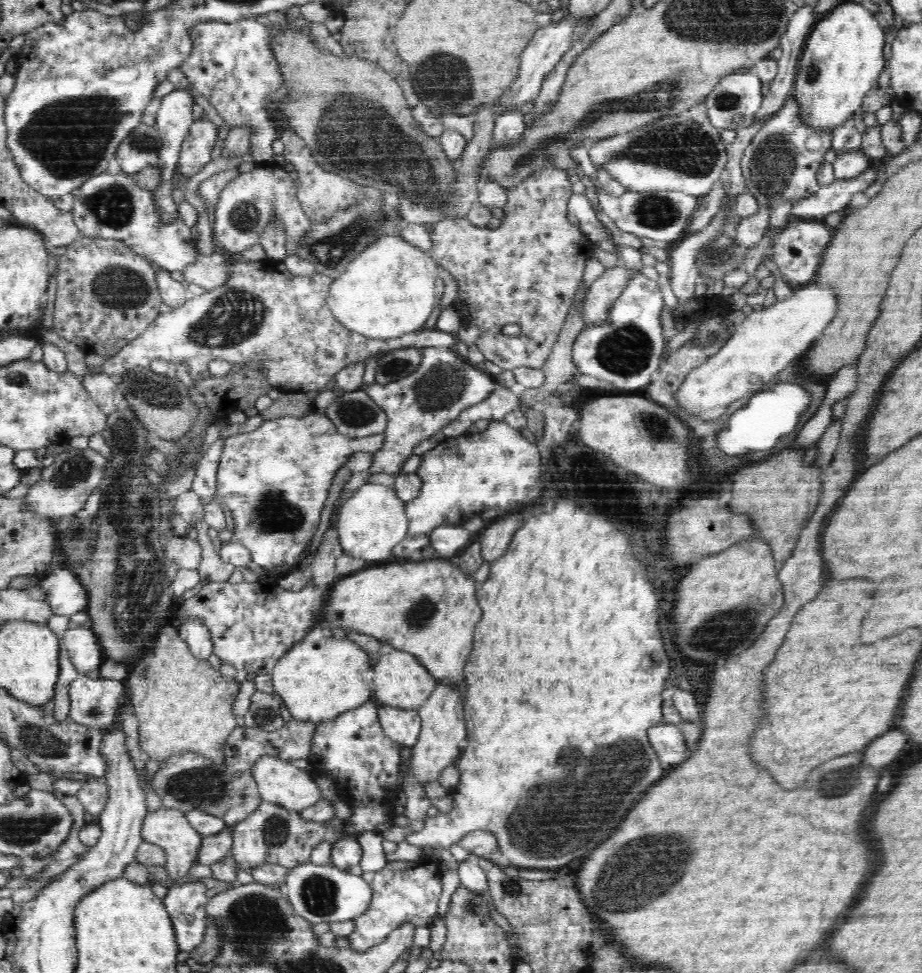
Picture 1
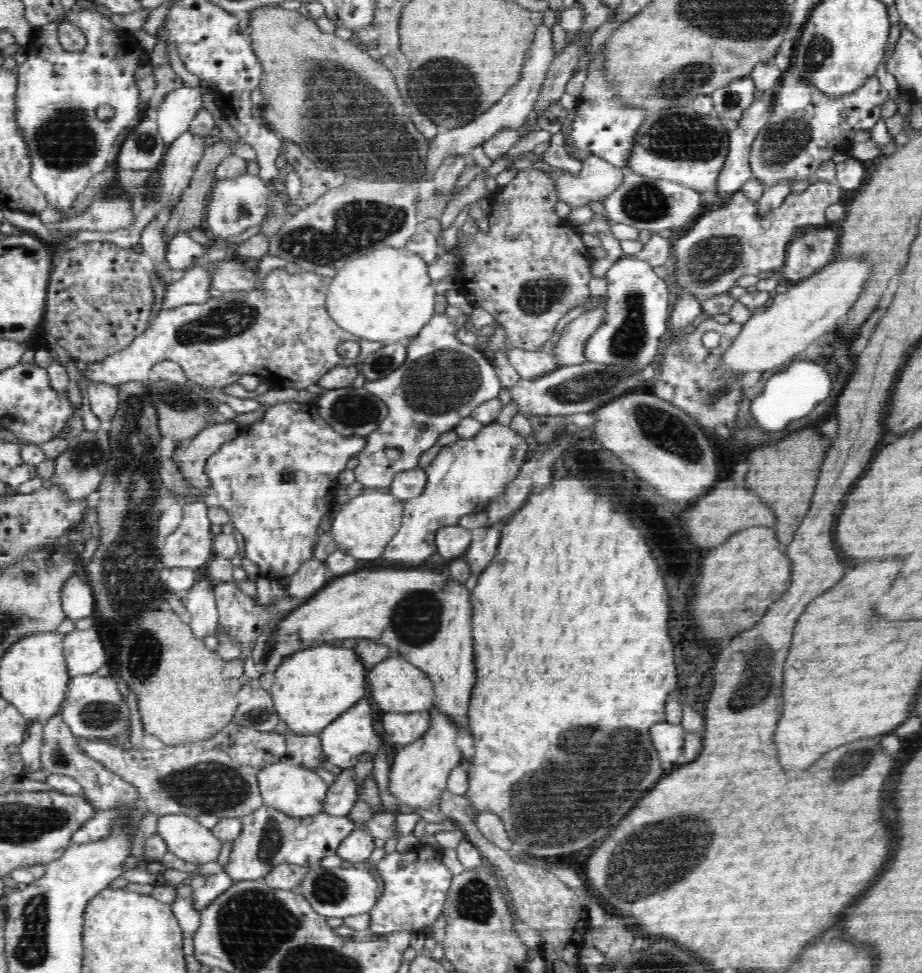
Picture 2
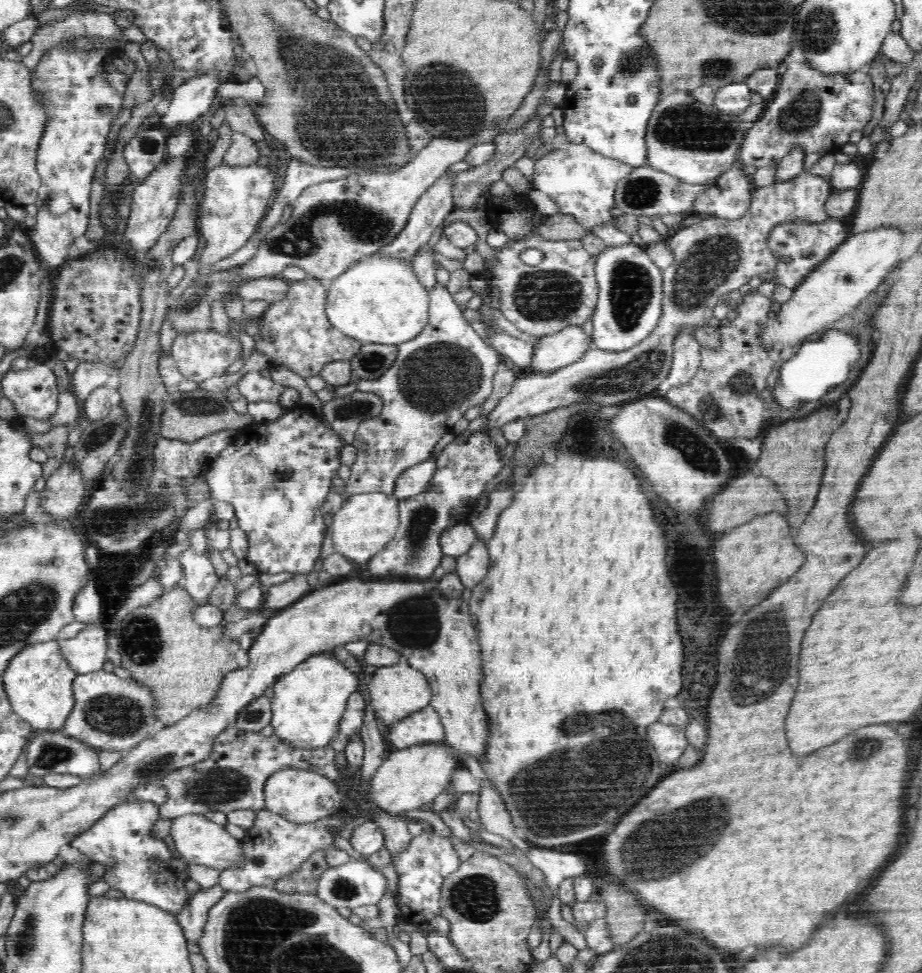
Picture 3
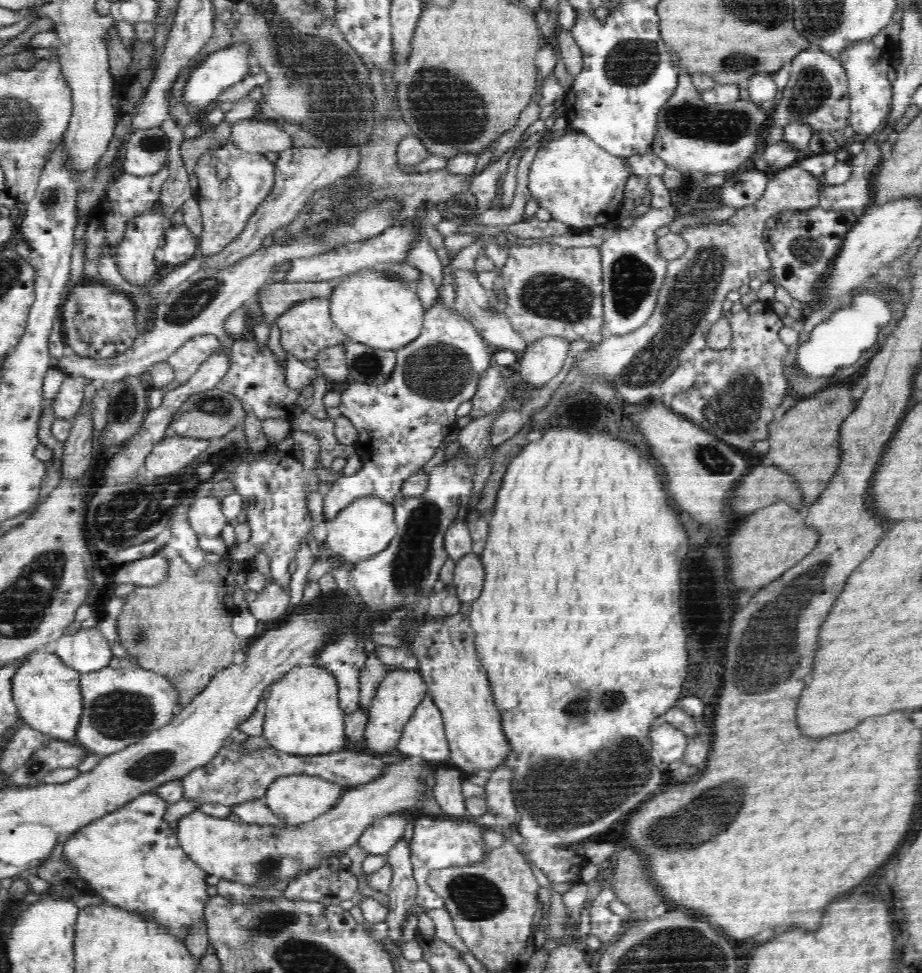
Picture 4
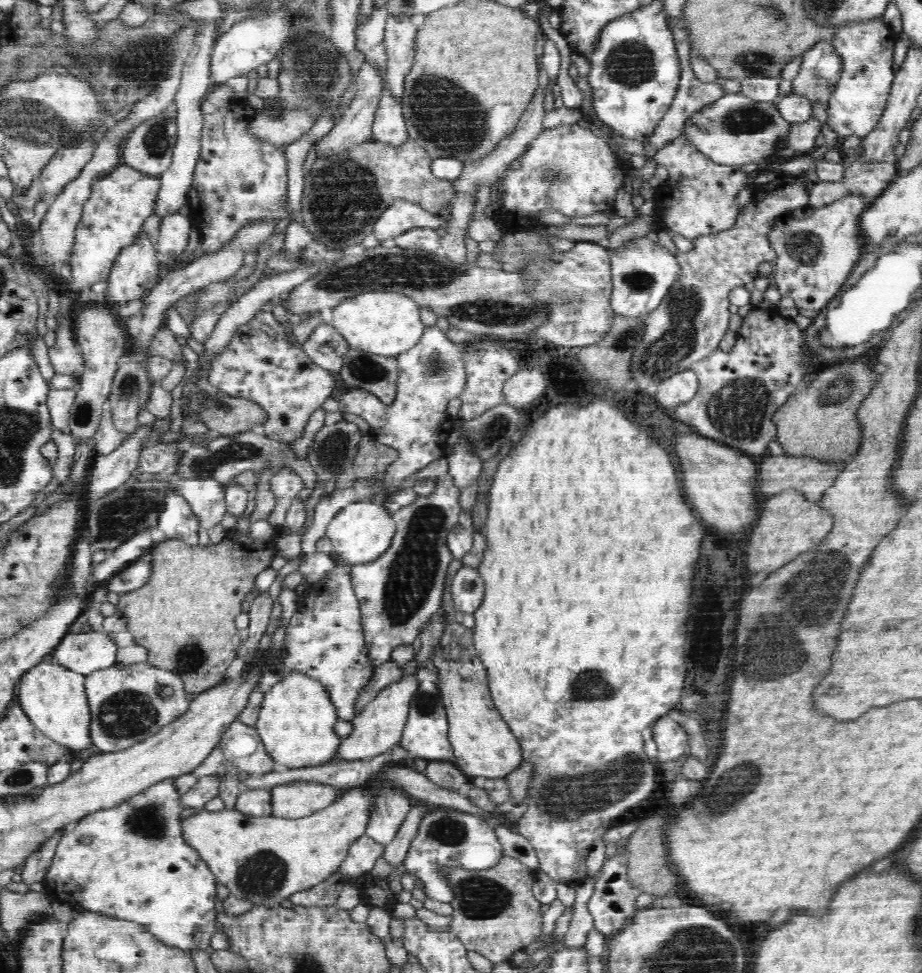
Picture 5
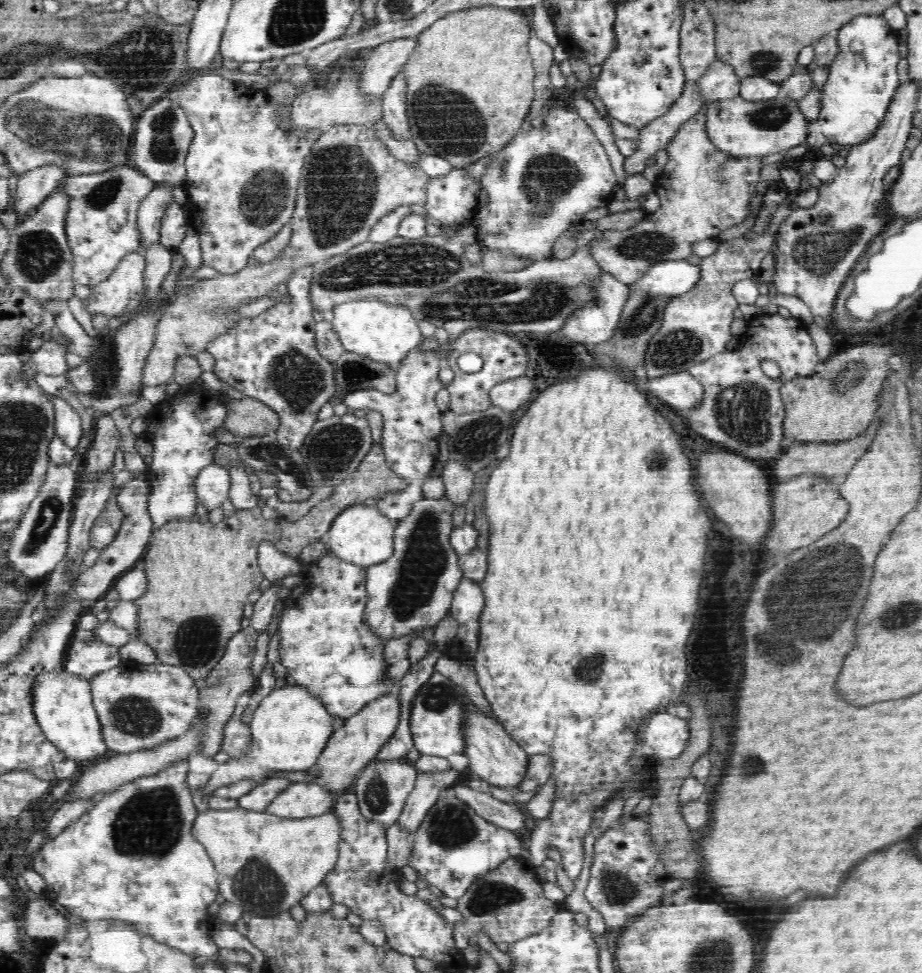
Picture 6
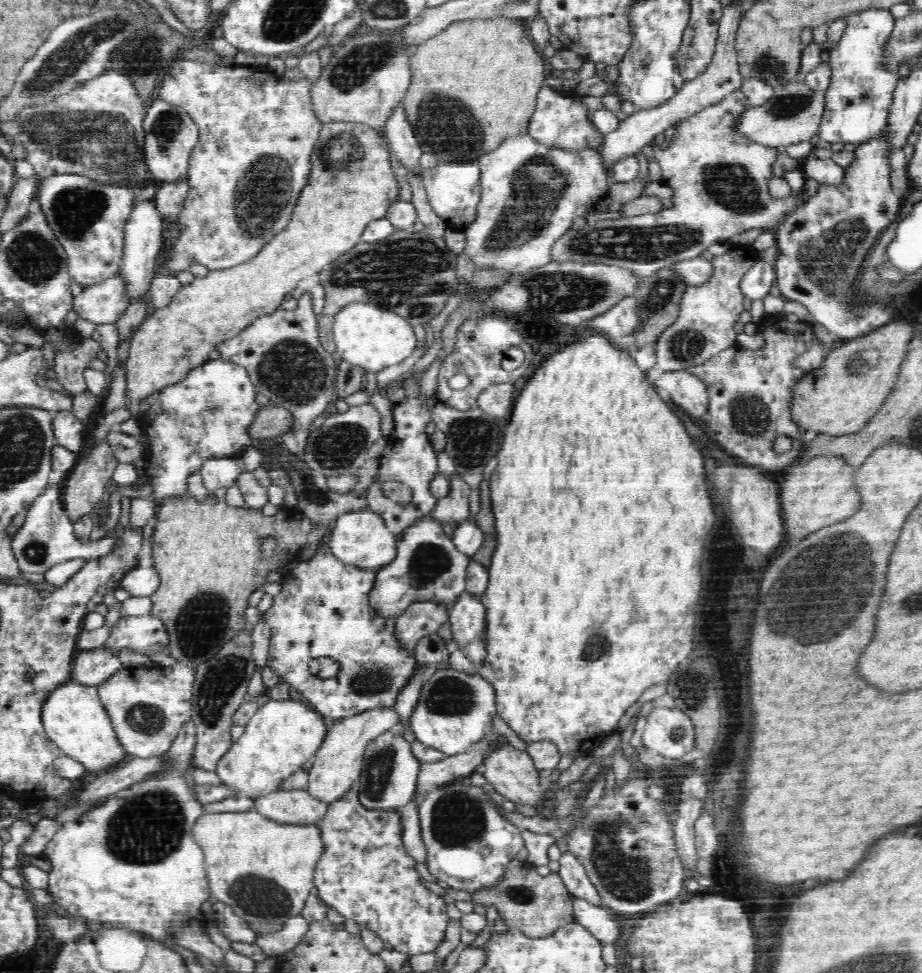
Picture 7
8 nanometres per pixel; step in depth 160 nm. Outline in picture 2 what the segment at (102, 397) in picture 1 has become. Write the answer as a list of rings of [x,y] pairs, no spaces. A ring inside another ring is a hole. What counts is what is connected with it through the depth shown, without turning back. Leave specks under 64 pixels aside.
[[[88,382],[84,386],[84,390],[88,393],[92,412],[101,421],[101,427],[108,430],[119,406],[118,389],[114,385]]]

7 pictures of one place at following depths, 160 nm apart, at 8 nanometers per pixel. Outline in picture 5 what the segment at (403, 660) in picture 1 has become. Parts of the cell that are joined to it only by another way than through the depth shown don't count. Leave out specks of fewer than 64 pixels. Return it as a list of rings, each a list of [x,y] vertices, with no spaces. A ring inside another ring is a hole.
[[[404,675],[399,681],[393,682],[383,688],[372,702],[367,703],[358,716],[354,716],[352,733],[345,739],[341,739],[338,750],[333,758],[336,761],[362,761],[372,758],[394,748],[401,742],[407,715],[415,688],[418,687],[418,676]]]

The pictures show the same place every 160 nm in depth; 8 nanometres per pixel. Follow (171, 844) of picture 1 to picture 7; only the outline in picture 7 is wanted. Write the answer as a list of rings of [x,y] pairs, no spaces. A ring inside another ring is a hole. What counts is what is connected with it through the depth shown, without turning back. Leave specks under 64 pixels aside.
[[[255,810],[246,812],[205,813],[193,827],[194,841],[203,852],[207,884],[219,902],[230,906],[257,935],[278,932],[288,919],[301,914],[310,890],[314,888],[314,868],[323,852],[319,826],[283,825],[263,817]]]

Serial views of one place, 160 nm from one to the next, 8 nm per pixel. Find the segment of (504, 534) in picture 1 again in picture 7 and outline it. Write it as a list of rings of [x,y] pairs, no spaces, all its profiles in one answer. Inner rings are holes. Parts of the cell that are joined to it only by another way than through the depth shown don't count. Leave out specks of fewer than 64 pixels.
[[[464,591],[449,610],[453,647],[466,647],[486,628],[486,609],[480,598]]]

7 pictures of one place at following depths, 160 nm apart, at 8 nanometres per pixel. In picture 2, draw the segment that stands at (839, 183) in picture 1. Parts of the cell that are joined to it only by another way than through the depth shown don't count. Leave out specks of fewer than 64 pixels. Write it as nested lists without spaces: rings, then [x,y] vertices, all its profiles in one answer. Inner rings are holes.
[[[817,180],[814,184],[810,184],[806,190],[798,194],[790,194],[788,195],[782,204],[778,206],[778,208],[772,208],[764,218],[760,218],[757,211],[757,201],[754,199],[750,199],[748,195],[744,194],[744,192],[736,191],[731,193],[725,203],[718,207],[709,210],[705,210],[703,214],[700,215],[700,220],[696,220],[696,224],[692,224],[692,228],[685,229],[685,235],[680,238],[676,238],[674,241],[674,256],[676,256],[676,266],[678,266],[678,270],[676,270],[676,280],[678,280],[678,284],[682,284],[682,286],[686,286],[690,293],[686,293],[686,295],[690,295],[692,299],[696,299],[699,303],[704,302],[704,300],[710,300],[710,298],[714,298],[716,294],[720,296],[722,292],[730,291],[730,288],[734,288],[736,286],[736,280],[740,278],[740,276],[746,276],[746,274],[754,274],[758,275],[762,271],[775,271],[778,273],[781,266],[785,265],[786,260],[786,247],[787,243],[792,240],[792,235],[794,232],[799,231],[804,233],[806,230],[811,230],[812,228],[817,228],[821,224],[824,224],[827,221],[825,217],[825,210],[828,206],[832,206],[832,204],[836,204],[836,202],[840,202],[842,198],[844,198],[844,189],[837,184],[833,184],[830,182],[824,182],[822,180]]]

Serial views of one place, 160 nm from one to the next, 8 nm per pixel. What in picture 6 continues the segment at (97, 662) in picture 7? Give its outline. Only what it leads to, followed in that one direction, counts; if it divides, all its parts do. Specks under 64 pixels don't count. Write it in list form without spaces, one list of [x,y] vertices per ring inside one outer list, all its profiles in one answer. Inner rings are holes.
[[[99,638],[89,641],[74,639],[66,651],[66,672],[90,680],[122,663],[119,648],[102,642]]]

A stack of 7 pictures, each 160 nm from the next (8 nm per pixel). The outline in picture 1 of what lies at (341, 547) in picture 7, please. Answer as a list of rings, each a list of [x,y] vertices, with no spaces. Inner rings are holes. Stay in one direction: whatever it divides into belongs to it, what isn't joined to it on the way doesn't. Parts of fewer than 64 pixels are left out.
[[[365,483],[352,493],[338,513],[338,542],[354,558],[386,560],[392,554],[393,547],[406,538],[409,528],[405,502],[396,495],[394,486]]]

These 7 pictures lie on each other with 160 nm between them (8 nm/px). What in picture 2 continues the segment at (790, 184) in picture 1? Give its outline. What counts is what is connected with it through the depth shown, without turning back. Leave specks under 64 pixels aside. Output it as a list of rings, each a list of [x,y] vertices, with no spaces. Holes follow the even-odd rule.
[[[790,66],[784,73],[778,86],[778,92],[772,100],[770,118],[767,119],[766,126],[758,133],[758,136],[751,144],[749,165],[752,177],[757,178],[765,188],[776,186],[780,182],[808,182],[814,184],[817,181],[816,170],[822,162],[831,160],[834,154],[847,153],[854,142],[854,135],[858,130],[870,130],[878,120],[883,120],[880,116],[882,104],[889,99],[889,93],[881,85],[881,82],[871,75],[862,86],[846,94],[846,96],[828,96],[818,87],[804,79]]]

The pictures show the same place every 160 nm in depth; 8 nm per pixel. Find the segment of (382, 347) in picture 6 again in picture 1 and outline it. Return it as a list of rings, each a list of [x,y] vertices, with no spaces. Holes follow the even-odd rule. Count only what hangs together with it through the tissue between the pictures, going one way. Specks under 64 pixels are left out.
[[[384,237],[374,241],[356,258],[353,258],[342,275],[333,279],[327,295],[327,306],[331,314],[346,329],[373,339],[391,339],[424,329],[430,318],[436,299],[436,278],[438,278],[437,262],[424,251],[404,240],[402,237]]]

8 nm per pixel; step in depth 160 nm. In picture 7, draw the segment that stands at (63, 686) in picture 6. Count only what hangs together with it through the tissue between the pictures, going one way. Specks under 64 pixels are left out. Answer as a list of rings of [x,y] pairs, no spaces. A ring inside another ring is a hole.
[[[70,681],[54,690],[42,708],[42,724],[49,739],[63,754],[76,759],[88,770],[116,766],[128,755],[95,686]]]

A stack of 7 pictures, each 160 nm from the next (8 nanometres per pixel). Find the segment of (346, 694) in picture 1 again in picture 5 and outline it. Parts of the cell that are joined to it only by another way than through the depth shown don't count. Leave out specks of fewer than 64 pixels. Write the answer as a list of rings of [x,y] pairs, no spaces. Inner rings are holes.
[[[287,673],[276,678],[271,689],[265,692],[255,727],[268,755],[279,768],[302,768],[318,766],[332,760],[341,742],[341,737],[334,731],[338,718],[330,693],[326,692],[322,684],[302,673]]]

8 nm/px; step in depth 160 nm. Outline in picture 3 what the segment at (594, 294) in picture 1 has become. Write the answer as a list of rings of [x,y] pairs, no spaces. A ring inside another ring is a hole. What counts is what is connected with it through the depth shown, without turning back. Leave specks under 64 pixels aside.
[[[570,326],[557,333],[540,337],[534,348],[533,372],[549,373],[578,361],[592,348],[582,326]]]

